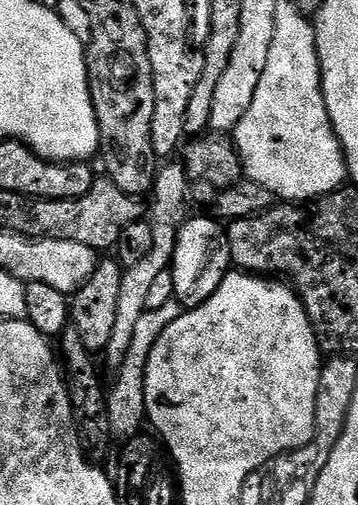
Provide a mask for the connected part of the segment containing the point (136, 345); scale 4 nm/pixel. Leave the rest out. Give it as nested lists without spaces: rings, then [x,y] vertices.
[[[173,299],[165,302],[165,306],[160,306],[157,310],[147,310],[141,314],[141,319],[137,321],[137,327],[133,333],[133,343],[129,345],[129,354],[125,354],[123,365],[117,370],[119,376],[115,380],[115,385],[106,389],[107,409],[109,410],[109,430],[116,441],[126,442],[132,440],[134,436],[140,435],[148,423],[147,407],[145,406],[145,370],[149,366],[149,354],[153,354],[153,346],[157,346],[157,338],[177,322],[177,318],[182,316],[185,309],[178,300]]]

